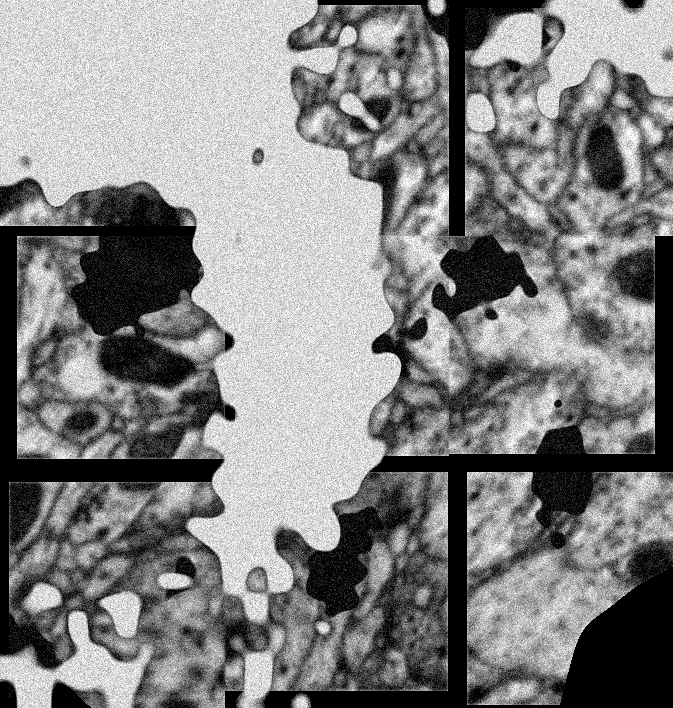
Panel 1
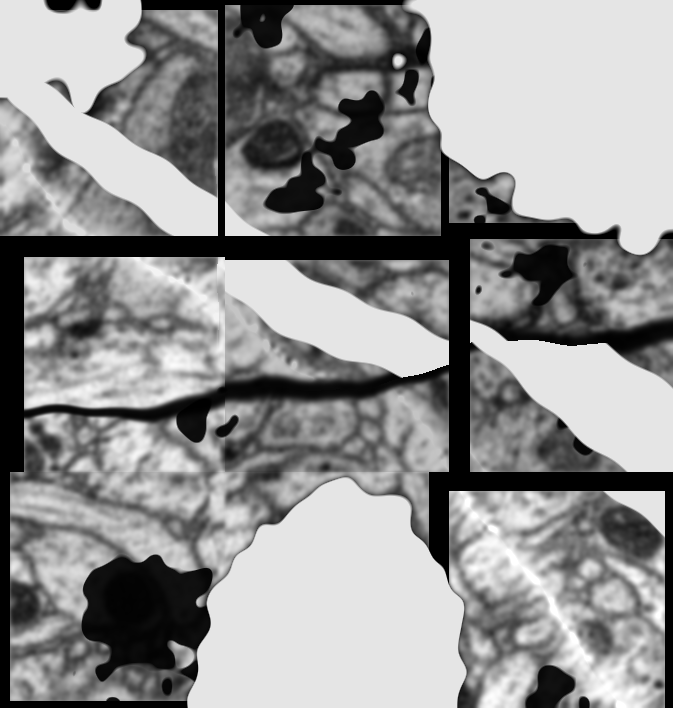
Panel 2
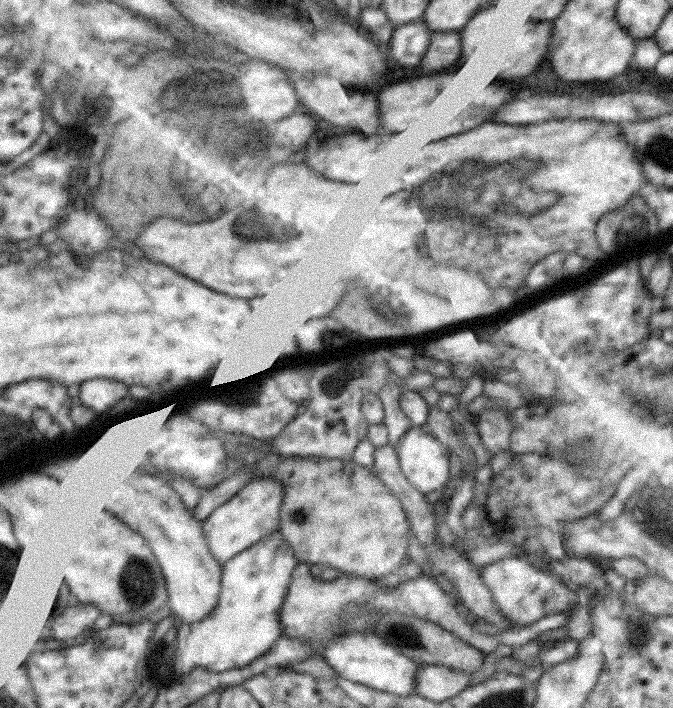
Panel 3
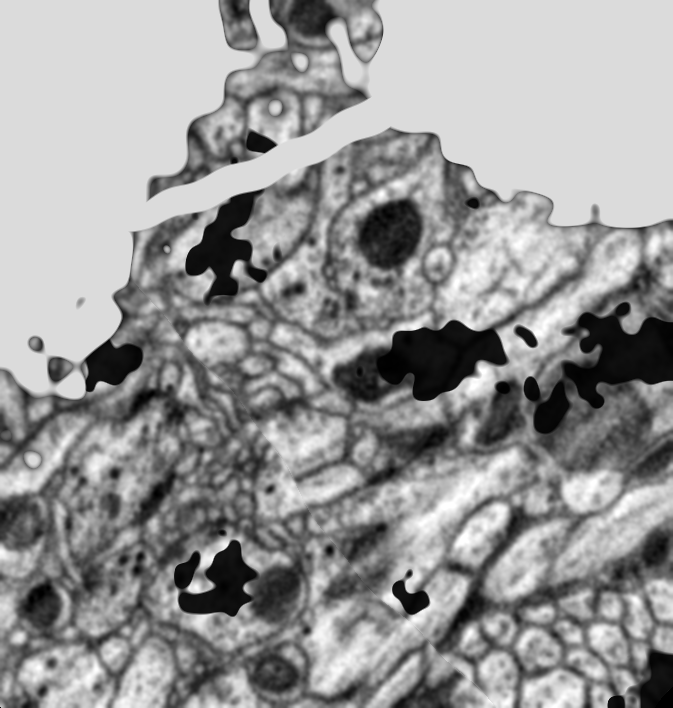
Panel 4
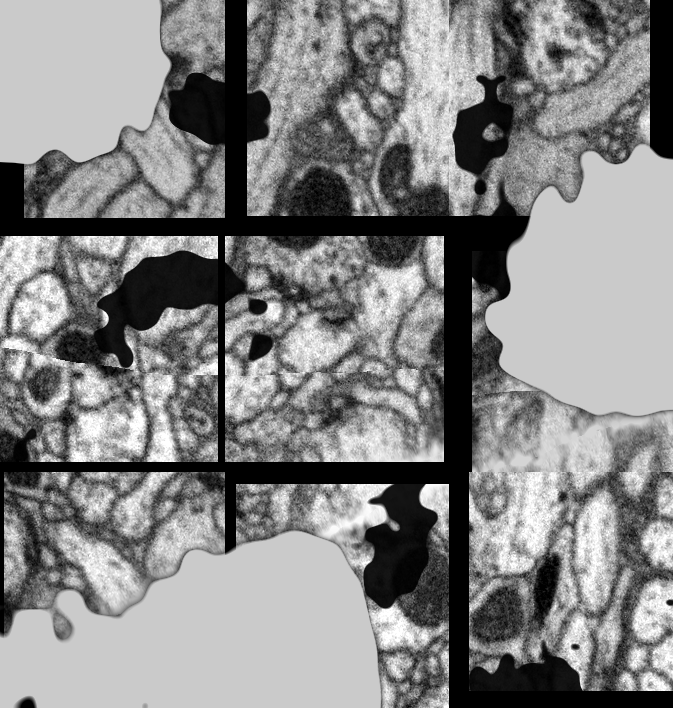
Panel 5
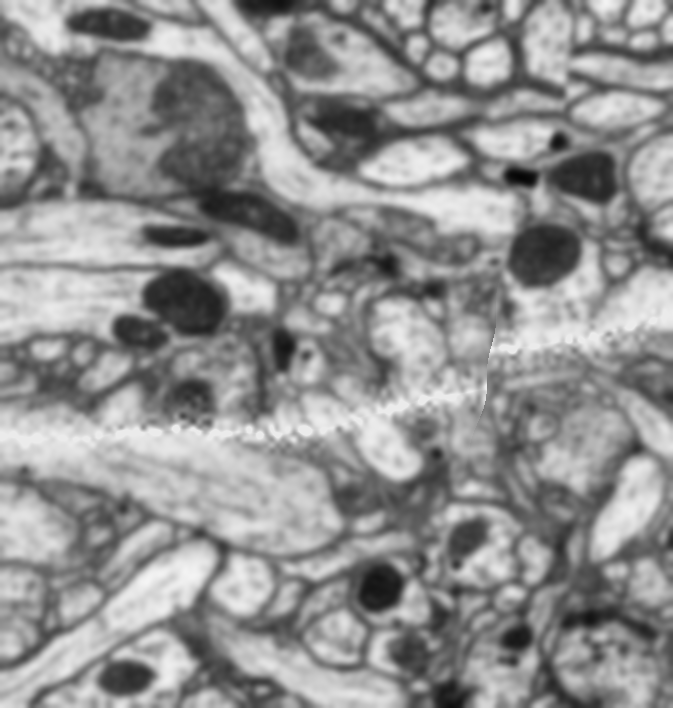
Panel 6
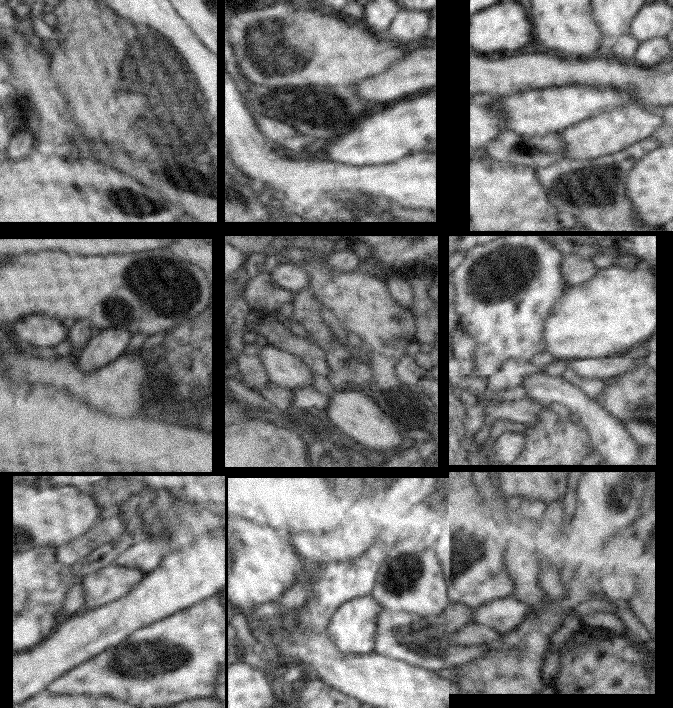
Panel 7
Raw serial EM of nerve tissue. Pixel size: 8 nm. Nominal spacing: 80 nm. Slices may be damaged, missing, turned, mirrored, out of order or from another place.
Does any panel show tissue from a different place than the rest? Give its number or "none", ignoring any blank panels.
1

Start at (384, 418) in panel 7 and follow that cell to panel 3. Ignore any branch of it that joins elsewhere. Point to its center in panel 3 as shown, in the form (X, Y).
(424, 462)

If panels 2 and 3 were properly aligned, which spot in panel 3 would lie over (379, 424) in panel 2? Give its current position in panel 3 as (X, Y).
(385, 432)

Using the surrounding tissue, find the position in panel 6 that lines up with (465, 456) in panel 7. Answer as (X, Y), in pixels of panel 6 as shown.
(495, 435)

